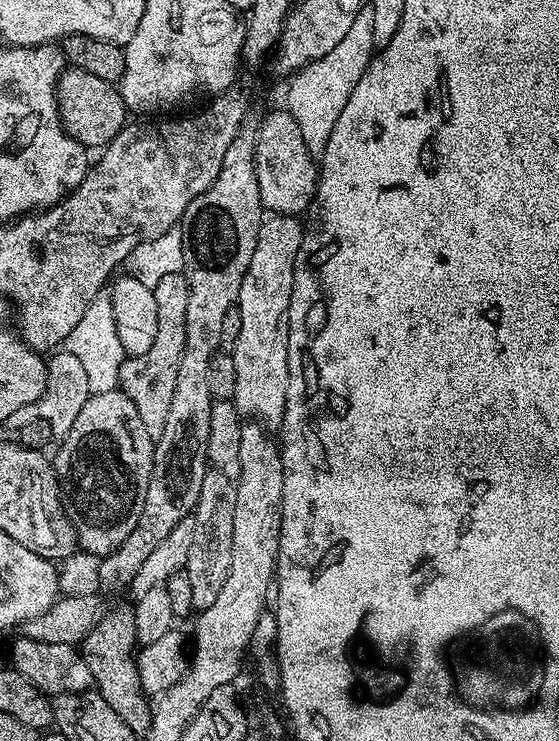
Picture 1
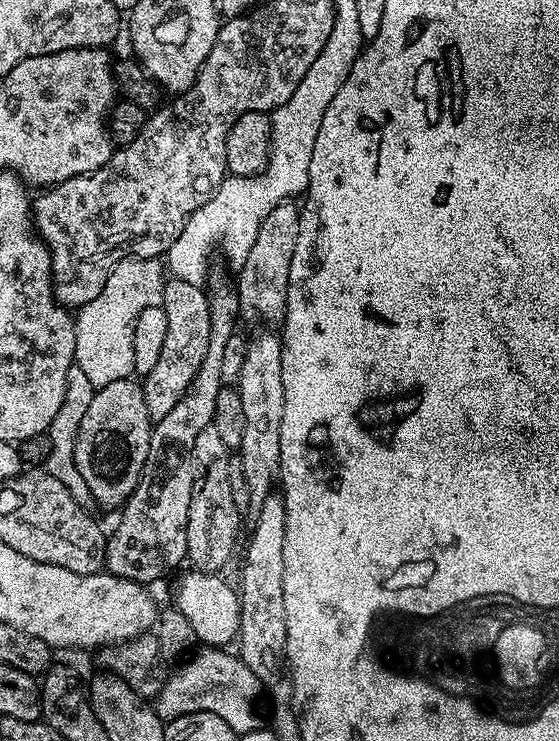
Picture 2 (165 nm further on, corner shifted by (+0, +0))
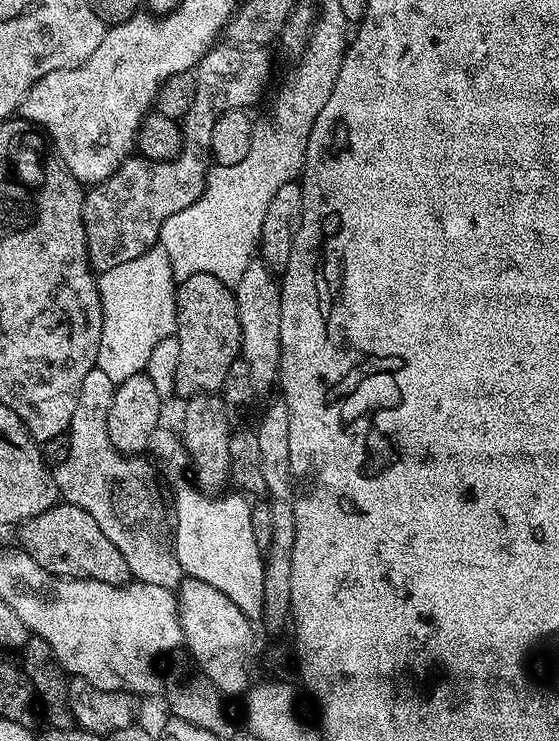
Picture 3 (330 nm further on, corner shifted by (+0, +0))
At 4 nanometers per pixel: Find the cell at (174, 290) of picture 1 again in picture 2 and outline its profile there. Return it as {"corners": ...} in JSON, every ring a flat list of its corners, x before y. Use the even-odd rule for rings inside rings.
{"corners":[[175,278,169,279,164,285,162,307,166,314,166,342,162,342,162,354,158,354,158,363,154,365,154,370,150,370,150,374,142,380,146,410,154,422,166,418,166,414,170,414,174,406,178,406,178,398,182,398,190,382,194,382,194,374,198,374,202,360,206,358,206,348,210,346,210,306,207,291,201,285,182,282]]}

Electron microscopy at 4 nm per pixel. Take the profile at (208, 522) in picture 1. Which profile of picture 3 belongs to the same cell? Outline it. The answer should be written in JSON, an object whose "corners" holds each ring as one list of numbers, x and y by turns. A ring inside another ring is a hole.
{"corners":[[199,392,196,396,187,397,184,408,184,428,182,439,188,452,190,472,194,483,202,492,220,494,229,487,232,471,230,470,230,438,233,425,228,425,230,409,224,403,224,397,211,392]]}

